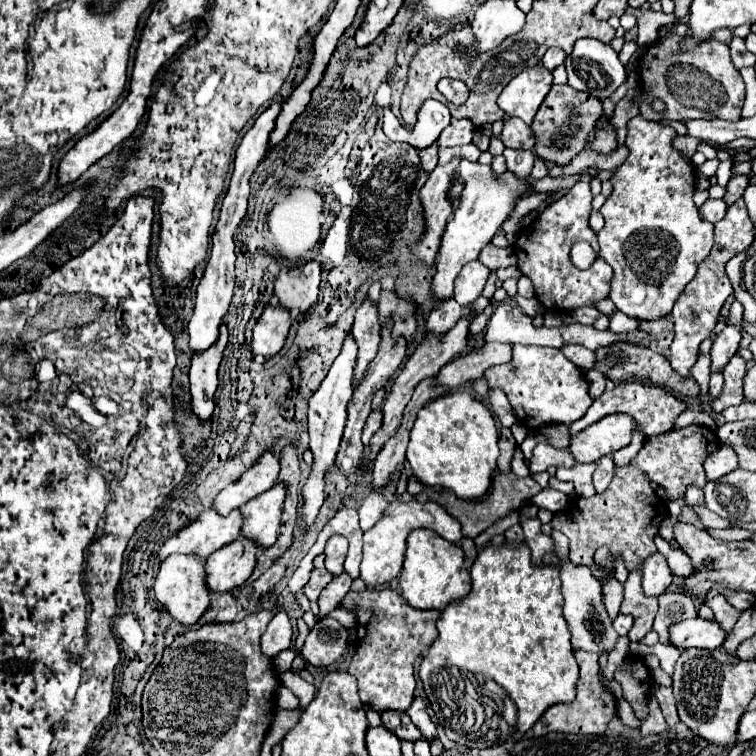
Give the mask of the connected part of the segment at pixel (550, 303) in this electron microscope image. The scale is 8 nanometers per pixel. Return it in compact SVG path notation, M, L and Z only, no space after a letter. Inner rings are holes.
M587 168L581 174L579 182L569 192L553 200L529 228L521 230L521 234L513 244L521 272L533 280L537 300L547 310L571 312L583 306L595 306L595 302L609 298L609 280L613 278L611 266L597 256L591 268L579 270L571 262L571 254L569 254L571 246L579 240L589 242L595 252L599 250L597 234L589 226L589 212L591 212L591 200L593 200L593 194L589 190L589 180L593 174L595 170Z

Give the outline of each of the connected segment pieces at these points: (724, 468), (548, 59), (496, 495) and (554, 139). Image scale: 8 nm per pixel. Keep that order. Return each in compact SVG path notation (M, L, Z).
M719 446L713 454L709 454L709 458L705 460L705 474L707 474L707 480L717 480L733 470L739 468L739 462L737 462L737 454L733 448L729 446Z
M549 48L547 52L545 52L545 56L543 56L543 66L547 68L547 70L555 70L557 66L561 66L563 62L565 62L565 58L567 58L567 54L561 50L561 48Z
M501 428L501 438L499 438L499 450L501 450L501 456L499 456L499 462L497 462L497 468L499 468L499 474L493 478L493 490L489 492L489 496L481 502L463 502L459 500L455 494L451 492L445 492L445 490L433 490L433 488L427 488L425 492L421 492L419 496L415 496L419 502L439 502L439 506L443 506L463 528L463 534L469 536L469 538L475 538L477 534L481 534L485 528L489 528L493 522L505 518L509 512L513 510L519 510L523 508L535 494L541 492L541 486L533 480L533 478L519 478L513 470L511 470L511 460L513 460L513 454L515 454L515 438L511 434L509 428Z
M553 84L545 102L539 108L539 114L531 124L537 138L535 154L543 160L555 160L557 164L571 162L571 158L585 148L587 134L591 132L599 116L601 116L601 100L597 100L593 94L573 90L569 84L561 86Z

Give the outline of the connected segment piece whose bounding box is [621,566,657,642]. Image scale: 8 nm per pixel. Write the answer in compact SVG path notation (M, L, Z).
M643 566L629 574L625 582L625 600L621 604L621 614L635 618L635 624L627 634L631 642L639 642L651 630L657 614L657 598L647 598L647 594L641 590L641 568Z

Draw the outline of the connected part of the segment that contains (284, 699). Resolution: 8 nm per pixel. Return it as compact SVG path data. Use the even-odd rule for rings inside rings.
M281 686L279 688L279 698L277 698L277 706L279 708L287 708L287 710L293 710L295 706L299 706L299 698L287 688L287 686ZM289 704L289 708L287 708Z

